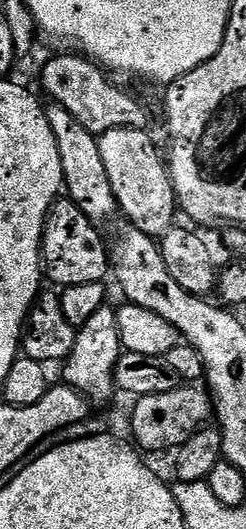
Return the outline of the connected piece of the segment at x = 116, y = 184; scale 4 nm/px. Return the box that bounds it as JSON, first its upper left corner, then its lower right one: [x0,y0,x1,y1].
[98,127,179,239]

